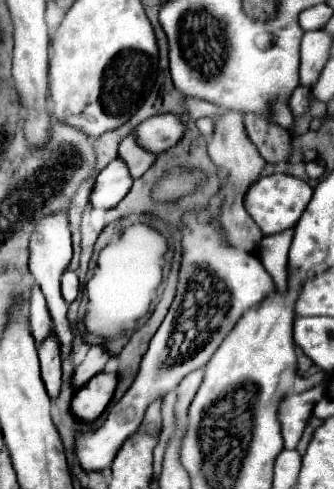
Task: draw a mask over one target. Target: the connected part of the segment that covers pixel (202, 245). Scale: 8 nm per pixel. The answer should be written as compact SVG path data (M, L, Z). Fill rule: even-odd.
M208 207L204 213L188 213L188 217L184 217L184 257L180 267L178 293L164 323L150 341L150 351L142 359L140 373L128 393L124 393L124 397L112 407L112 415L106 417L102 427L98 427L94 433L76 435L76 457L86 473L102 471L108 467L114 461L122 441L136 433L140 427L138 423L144 417L144 409L156 397L162 397L174 389L184 375L204 367L222 339L232 331L240 315L274 291L272 277L266 273L256 255L224 245L220 229L212 225L220 209L222 207Z

